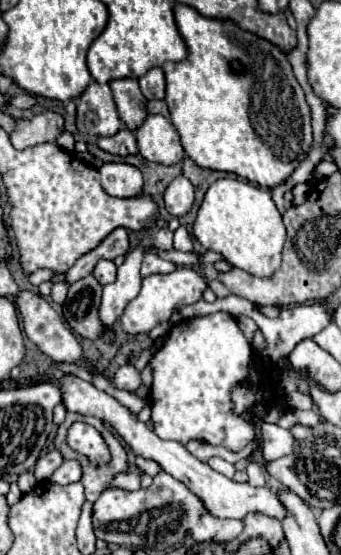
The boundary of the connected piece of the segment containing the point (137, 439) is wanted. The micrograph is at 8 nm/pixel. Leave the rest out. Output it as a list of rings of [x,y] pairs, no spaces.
[[[64,376],[60,380],[60,388],[62,388],[62,394],[64,394],[66,410],[78,412],[78,414],[84,414],[84,416],[94,416],[94,418],[100,418],[106,424],[110,424],[112,430],[124,440],[124,444],[134,452],[134,456],[156,460],[162,466],[164,472],[168,472],[176,480],[184,482],[196,496],[200,496],[200,500],[206,504],[206,508],[216,518],[238,518],[238,520],[242,520],[248,512],[262,512],[262,514],[274,516],[278,520],[284,518],[286,510],[284,510],[284,506],[278,502],[278,498],[272,494],[272,490],[268,486],[254,488],[250,484],[238,484],[238,482],[226,478],[224,474],[218,474],[206,462],[200,462],[198,458],[194,458],[180,442],[158,438],[152,430],[146,428],[146,424],[142,424],[136,418],[134,412],[130,412],[126,406],[122,406],[118,400],[114,400],[106,392],[96,390],[90,382],[80,380],[78,376]]]

